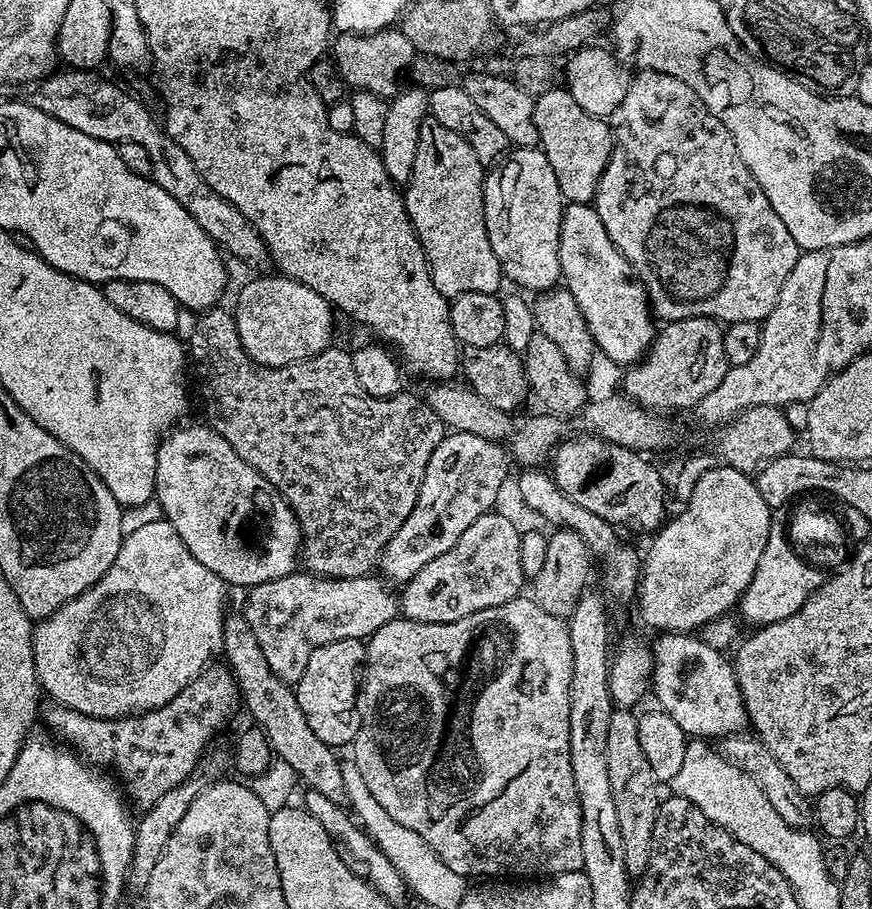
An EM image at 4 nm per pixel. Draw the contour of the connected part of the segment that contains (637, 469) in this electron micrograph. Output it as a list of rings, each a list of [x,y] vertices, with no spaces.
[[[595,434],[579,435],[561,440],[550,457],[550,475],[556,487],[578,506],[590,510],[590,514],[598,514],[607,524],[633,524],[648,533],[659,529],[666,520],[664,484],[659,470],[648,461],[651,459]]]

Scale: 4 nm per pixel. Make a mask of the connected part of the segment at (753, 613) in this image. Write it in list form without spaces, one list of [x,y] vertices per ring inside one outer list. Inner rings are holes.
[[[773,522],[768,531],[766,546],[762,550],[762,558],[758,558],[758,570],[754,570],[754,578],[740,596],[738,612],[741,612],[752,626],[763,626],[782,622],[782,618],[790,618],[815,594],[826,579],[819,567],[805,561],[804,557],[793,548],[788,540],[785,525]]]

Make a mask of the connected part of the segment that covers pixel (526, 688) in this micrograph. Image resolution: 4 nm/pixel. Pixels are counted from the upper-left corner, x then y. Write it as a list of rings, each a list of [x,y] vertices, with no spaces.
[[[521,594],[510,602],[502,602],[502,606],[490,606],[486,610],[478,610],[466,618],[458,618],[458,622],[423,624],[397,618],[379,628],[366,641],[366,663],[362,669],[358,701],[360,725],[358,734],[352,739],[350,745],[351,759],[358,766],[358,774],[362,774],[370,794],[374,794],[374,798],[378,798],[378,803],[385,808],[386,814],[390,814],[390,818],[394,818],[394,822],[406,826],[406,830],[414,830],[414,834],[418,834],[418,838],[422,838],[422,842],[426,842],[426,846],[430,846],[430,850],[434,850],[434,854],[438,854],[438,858],[442,858],[442,862],[446,862],[446,866],[450,866],[450,870],[454,870],[454,874],[465,878],[471,878],[471,876],[480,876],[476,878],[547,878],[563,872],[579,872],[584,867],[582,862],[582,810],[578,802],[578,790],[574,786],[574,770],[570,770],[570,682],[573,678],[574,650],[570,650],[570,634],[565,617],[546,614],[546,610],[542,610],[542,606],[538,606],[538,602],[527,595]]]

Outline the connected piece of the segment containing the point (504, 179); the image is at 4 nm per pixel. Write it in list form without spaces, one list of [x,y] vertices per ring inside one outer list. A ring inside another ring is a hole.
[[[538,146],[513,147],[485,175],[484,217],[490,247],[498,258],[501,273],[531,294],[548,292],[561,283],[558,242],[565,207],[558,177]]]

